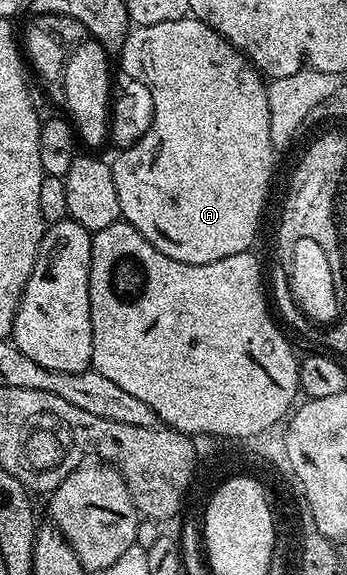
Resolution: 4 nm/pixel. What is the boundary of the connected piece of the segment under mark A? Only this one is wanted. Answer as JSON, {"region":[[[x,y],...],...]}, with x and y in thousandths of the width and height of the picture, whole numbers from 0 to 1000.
{"region":[[[550,28],[524,35],[478,35],[478,42],[392,45],[369,54],[369,68],[340,97],[346,115],[380,139],[427,150],[441,167],[438,219],[395,249],[349,259],[334,277],[320,277],[329,327],[340,327],[340,355],[354,384],[378,390],[455,438],[536,459],[605,459],[617,452],[651,452],[651,445],[712,442],[729,433],[726,419],[749,400],[749,377],[761,372],[761,350],[772,344],[772,322],[784,317],[784,273],[778,250],[778,188],[772,151],[746,122],[703,99],[683,82],[663,78],[617,49]]]}

